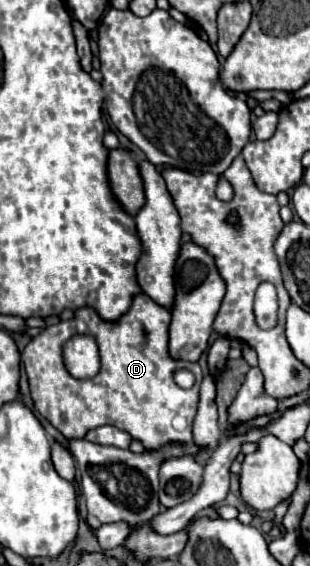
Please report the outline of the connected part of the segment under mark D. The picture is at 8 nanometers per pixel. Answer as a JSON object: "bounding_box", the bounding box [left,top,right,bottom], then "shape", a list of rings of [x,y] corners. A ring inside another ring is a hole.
{"bounding_box":[22,292,202,450],"shape":[[[138,292],[132,298],[130,310],[124,312],[114,322],[102,320],[94,308],[82,306],[74,312],[74,318],[44,328],[34,340],[30,340],[30,344],[22,352],[22,362],[28,374],[30,396],[32,396],[34,408],[70,440],[84,438],[86,432],[96,426],[112,424],[128,432],[132,438],[140,440],[144,448],[148,450],[154,450],[156,446],[162,446],[164,442],[190,442],[192,420],[196,416],[196,406],[198,406],[198,390],[202,382],[202,368],[192,362],[176,362],[168,356],[168,322],[170,322],[170,310],[156,304],[148,294]],[[78,334],[92,336],[98,344],[100,372],[94,378],[78,380],[64,366],[64,344],[72,336],[78,336]],[[178,370],[190,370],[196,376],[196,382],[192,388],[184,390],[174,382],[174,374]]]}

